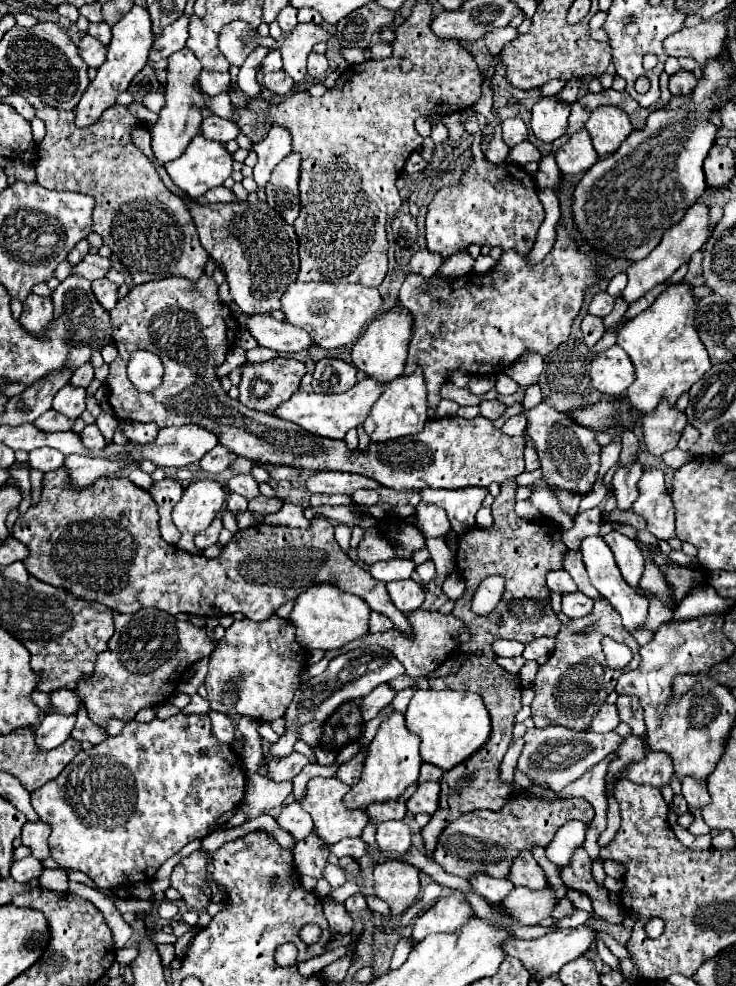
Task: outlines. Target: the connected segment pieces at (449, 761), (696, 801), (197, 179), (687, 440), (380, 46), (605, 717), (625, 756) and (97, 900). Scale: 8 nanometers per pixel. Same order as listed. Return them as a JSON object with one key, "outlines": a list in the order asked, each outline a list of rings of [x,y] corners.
{"outlines":[[[[418,689],[406,709],[406,727],[422,739],[420,755],[426,763],[448,771],[474,755],[492,731],[488,711],[480,695],[472,691],[424,691]]],[[[682,779],[682,795],[688,801],[688,807],[698,807],[702,809],[704,805],[710,803],[710,793],[708,793],[708,781],[696,783],[696,779]]],[[[196,135],[190,141],[188,149],[176,161],[170,161],[166,165],[166,171],[180,189],[184,189],[192,199],[196,199],[196,197],[204,195],[208,189],[222,185],[232,173],[232,163],[234,163],[232,155],[224,149],[224,145],[220,145],[218,141],[212,141],[212,139],[204,139],[202,135]]],[[[688,423],[688,425],[684,427],[684,433],[682,433],[680,441],[678,441],[678,447],[684,449],[684,451],[688,451],[696,441],[698,441],[698,431],[696,431],[696,427],[692,427],[692,425]]],[[[376,43],[370,47],[370,53],[372,53],[372,59],[386,59],[392,55],[392,45],[388,43]]],[[[604,703],[604,707],[600,707],[596,717],[592,719],[590,731],[608,733],[608,731],[614,731],[618,727],[618,723],[620,723],[620,717],[618,717],[618,711],[616,711],[616,705]]],[[[630,735],[630,737],[624,739],[624,743],[616,749],[618,759],[610,763],[610,773],[608,773],[608,777],[606,777],[606,783],[608,783],[608,795],[610,795],[612,789],[614,789],[614,785],[612,785],[612,777],[614,777],[614,773],[626,769],[626,767],[632,765],[632,763],[642,761],[642,759],[646,757],[646,753],[648,753],[648,745],[646,745],[646,741],[644,741],[642,737],[638,737],[638,735]]],[[[74,881],[70,883],[70,889],[68,889],[68,891],[72,891],[72,893],[76,893],[76,895],[92,901],[92,903],[102,911],[102,915],[104,915],[104,919],[106,919],[106,923],[108,923],[108,927],[110,927],[110,931],[112,931],[112,939],[114,939],[116,949],[122,949],[122,947],[128,943],[128,937],[132,935],[132,929],[130,929],[130,925],[122,919],[120,911],[114,907],[114,903],[112,903],[110,897],[106,897],[104,893],[100,893],[100,891],[96,891],[96,889],[90,889],[90,887],[82,885],[82,883],[74,883]]]]}

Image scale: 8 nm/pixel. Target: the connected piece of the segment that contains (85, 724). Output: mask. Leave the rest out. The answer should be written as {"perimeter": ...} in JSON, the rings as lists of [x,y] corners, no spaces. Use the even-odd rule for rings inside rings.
{"perimeter":[[[82,703],[80,706],[80,711],[78,711],[78,715],[76,715],[76,725],[74,725],[70,737],[76,739],[76,741],[80,741],[80,743],[84,743],[84,741],[88,741],[88,743],[92,743],[92,745],[102,743],[102,741],[106,739],[104,731],[102,731],[100,727],[96,727],[96,725],[88,719],[85,705]]]}

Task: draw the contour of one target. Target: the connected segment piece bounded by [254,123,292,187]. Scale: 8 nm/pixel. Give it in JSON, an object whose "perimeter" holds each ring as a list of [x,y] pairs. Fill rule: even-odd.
{"perimeter":[[[272,123],[266,139],[254,145],[254,151],[258,153],[258,163],[254,167],[254,181],[258,183],[258,187],[264,187],[268,183],[272,169],[292,151],[290,141],[292,137],[288,135],[288,129],[280,127],[278,123]]]}

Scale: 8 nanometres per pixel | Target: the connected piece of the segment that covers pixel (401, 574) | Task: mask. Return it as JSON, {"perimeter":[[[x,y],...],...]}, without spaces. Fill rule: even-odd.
{"perimeter":[[[388,559],[380,561],[368,567],[370,575],[382,581],[396,581],[396,579],[410,579],[414,571],[414,561],[402,561],[402,559]]]}

